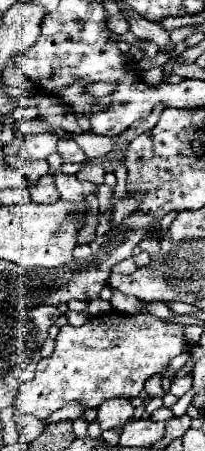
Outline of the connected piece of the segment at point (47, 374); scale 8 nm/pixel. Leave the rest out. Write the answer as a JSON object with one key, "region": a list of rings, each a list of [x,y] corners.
{"region":[[[112,311],[86,321],[82,327],[64,325],[56,337],[54,353],[48,359],[40,359],[34,379],[20,387],[16,407],[22,413],[48,419],[70,401],[82,401],[90,409],[114,397],[134,399],[148,377],[160,373],[186,349],[182,325],[164,323],[148,313],[124,315]]]}

